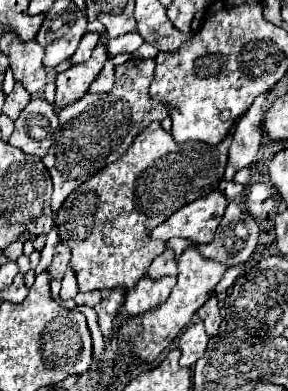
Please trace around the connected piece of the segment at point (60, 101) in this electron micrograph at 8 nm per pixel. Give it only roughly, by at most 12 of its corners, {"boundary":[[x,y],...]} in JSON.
{"boundary":[[89,22],[101,34],[87,62],[57,74],[55,108],[79,100],[109,58],[103,24]]}

